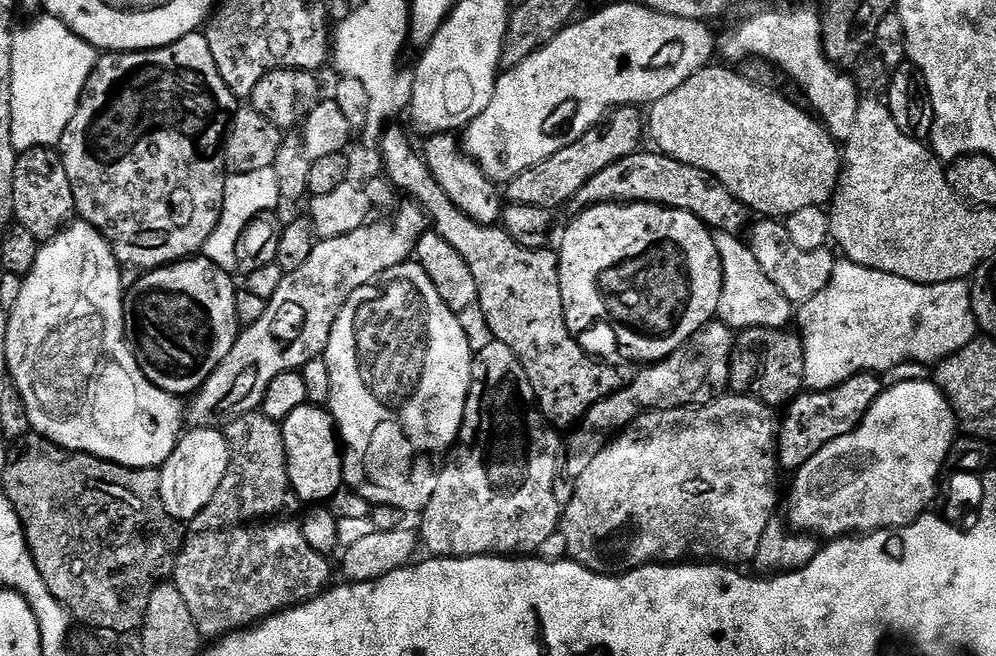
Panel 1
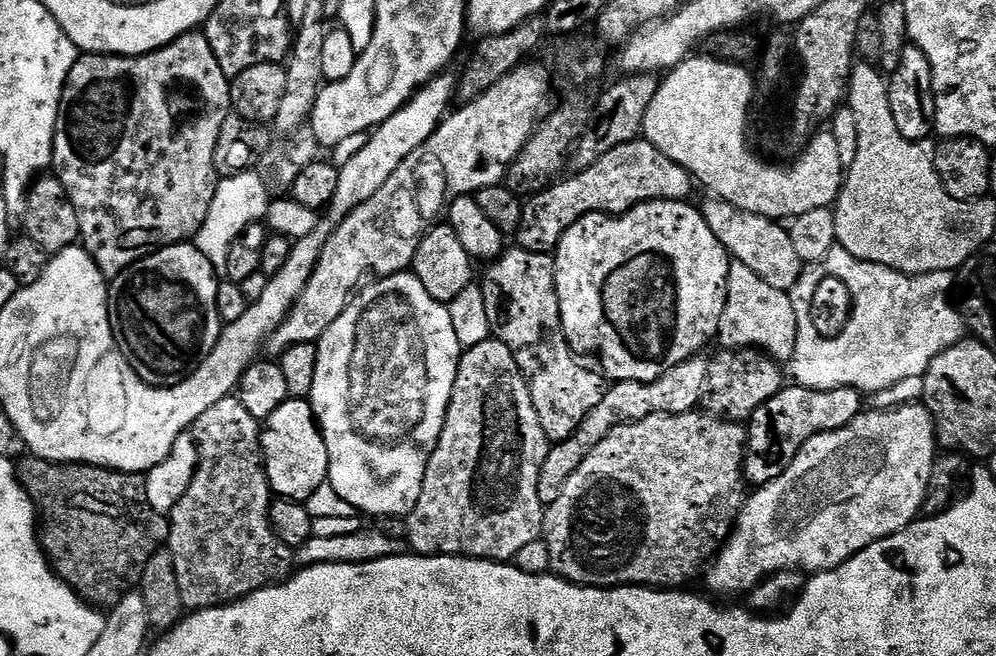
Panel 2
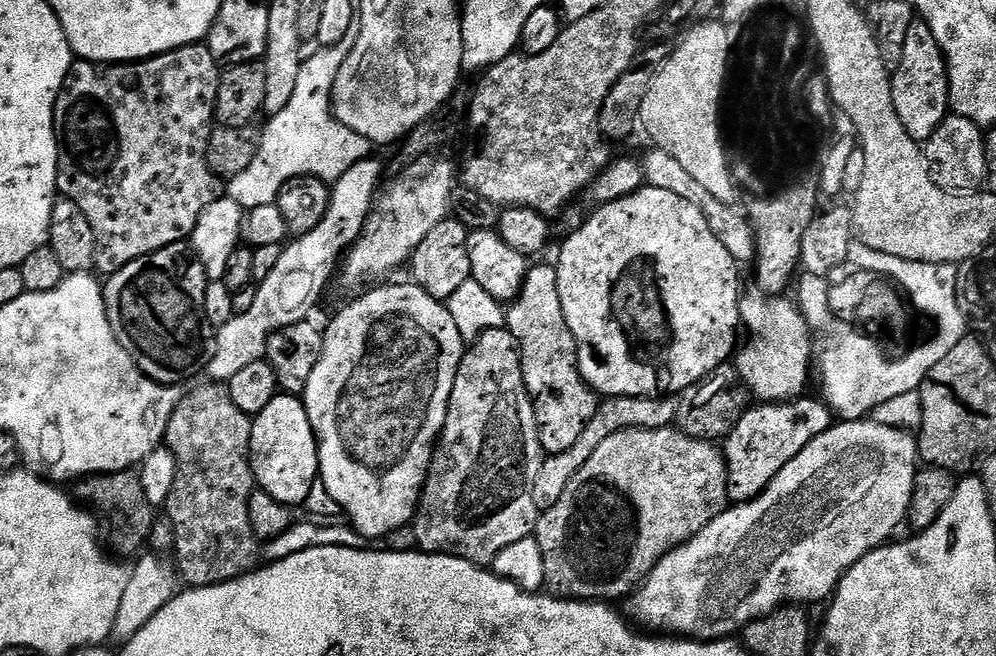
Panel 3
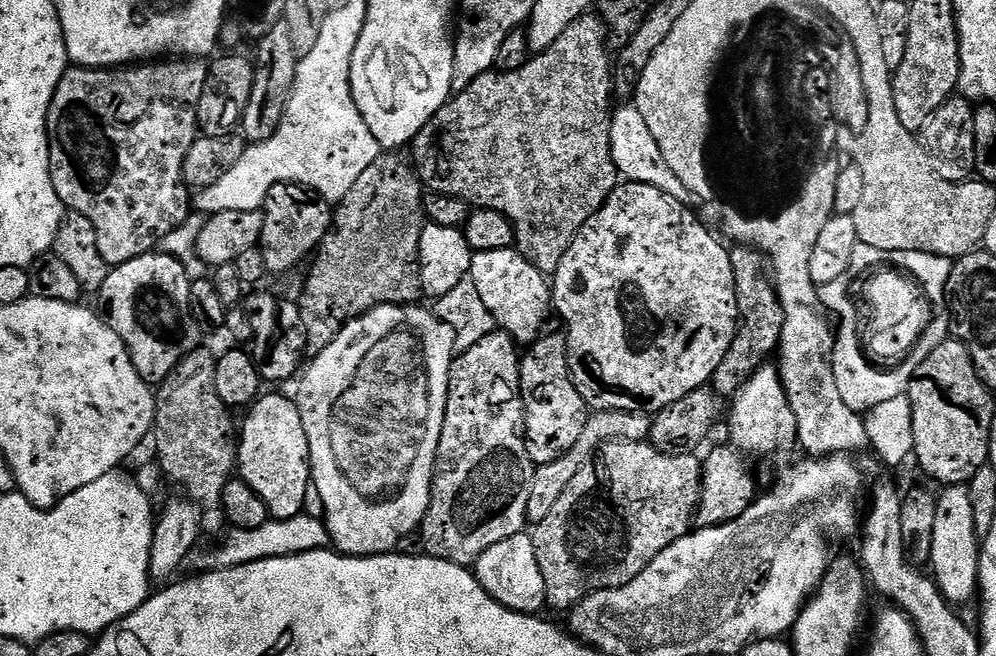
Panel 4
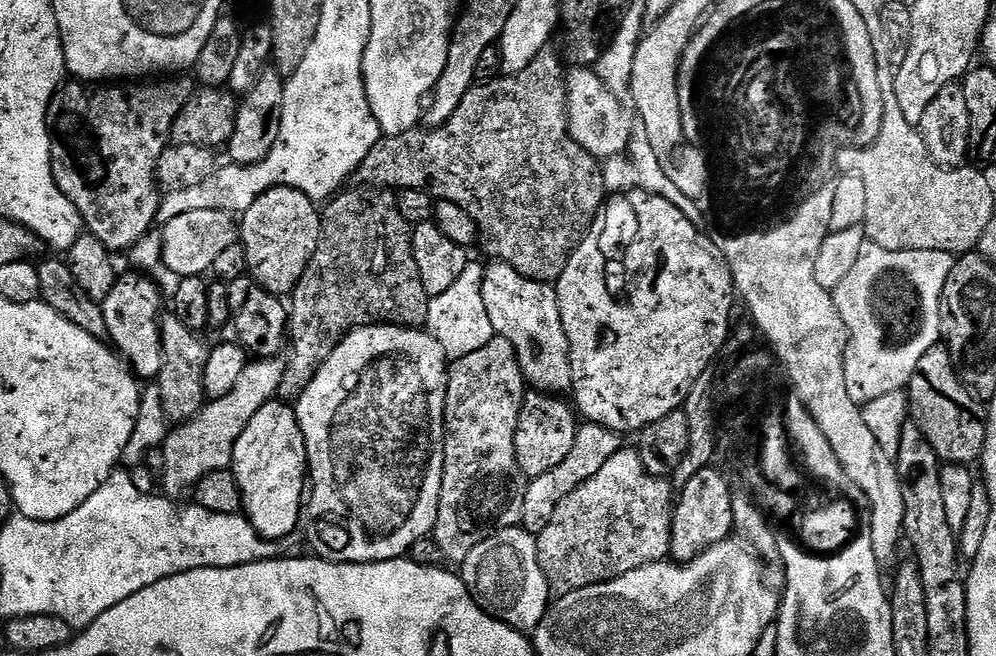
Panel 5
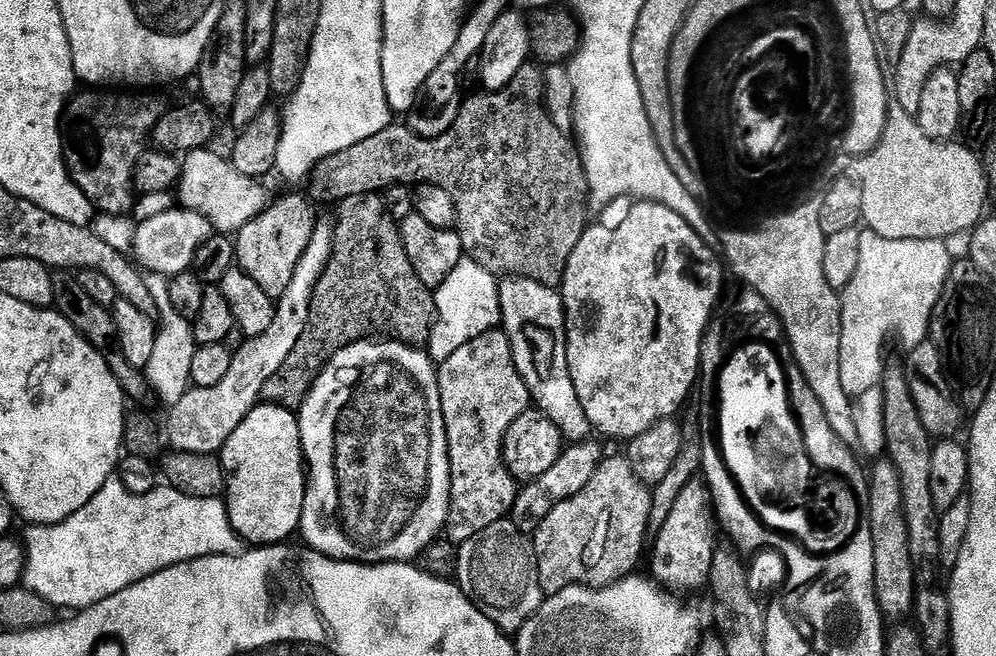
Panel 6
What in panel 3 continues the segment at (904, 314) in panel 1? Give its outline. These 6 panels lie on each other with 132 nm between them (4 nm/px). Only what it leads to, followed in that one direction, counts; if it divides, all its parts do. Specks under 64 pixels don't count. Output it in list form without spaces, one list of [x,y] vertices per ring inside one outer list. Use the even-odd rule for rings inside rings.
[[[853,239],[848,251],[848,264],[864,272],[873,272],[871,275],[876,278],[903,280],[916,297],[917,304],[930,316],[933,336],[928,338],[925,346],[919,348],[916,355],[904,360],[904,364],[864,364],[872,344],[868,344],[868,340],[860,340],[860,335],[844,328],[844,324],[836,324],[834,317],[828,316],[832,308],[829,281],[812,272],[804,272],[795,281],[794,300],[812,329],[815,347],[824,348],[824,353],[818,356],[820,384],[824,387],[822,399],[841,421],[863,420],[878,406],[882,406],[882,402],[898,398],[898,394],[917,391],[930,370],[934,370],[934,366],[938,366],[938,362],[942,362],[942,358],[946,358],[946,354],[950,354],[950,350],[954,350],[954,346],[958,346],[966,334],[966,317],[960,309],[960,299],[956,297],[957,265],[923,264],[910,262],[906,258],[886,257],[878,250],[870,250],[870,246],[857,239]]]

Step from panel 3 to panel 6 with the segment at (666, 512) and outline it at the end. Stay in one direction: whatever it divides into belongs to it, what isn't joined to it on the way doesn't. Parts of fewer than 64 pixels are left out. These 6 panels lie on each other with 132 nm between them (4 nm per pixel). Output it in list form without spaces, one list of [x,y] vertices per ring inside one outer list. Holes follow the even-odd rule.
[[[623,455],[612,456],[597,467],[594,478],[582,486],[574,498],[554,506],[542,522],[542,526],[534,533],[536,549],[536,565],[540,575],[540,585],[545,593],[561,592],[575,584],[583,588],[605,588],[607,584],[617,584],[626,576],[637,571],[636,562],[644,548],[648,529],[648,514],[652,509],[652,494],[645,485],[632,473],[632,465]]]

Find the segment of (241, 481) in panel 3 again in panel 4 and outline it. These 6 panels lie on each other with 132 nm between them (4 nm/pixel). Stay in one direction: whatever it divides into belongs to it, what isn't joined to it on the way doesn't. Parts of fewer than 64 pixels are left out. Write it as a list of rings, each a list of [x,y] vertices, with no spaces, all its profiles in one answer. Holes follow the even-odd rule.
[[[204,346],[191,352],[155,389],[154,435],[158,438],[160,471],[173,485],[181,484],[184,487],[183,495],[199,506],[203,513],[202,528],[205,533],[225,527],[223,494],[238,468],[238,448],[234,443],[238,428],[232,425],[233,413],[222,402],[222,398],[218,398],[218,390],[214,387],[215,369],[216,356]]]

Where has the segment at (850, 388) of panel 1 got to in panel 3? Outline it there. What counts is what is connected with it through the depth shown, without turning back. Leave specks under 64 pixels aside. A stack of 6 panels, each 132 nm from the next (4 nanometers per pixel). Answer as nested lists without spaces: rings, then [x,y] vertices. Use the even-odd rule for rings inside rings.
[[[805,394],[799,400],[783,404],[757,403],[749,407],[734,426],[734,430],[722,444],[724,461],[728,463],[728,499],[736,504],[747,504],[765,492],[768,483],[818,434],[830,430],[834,413],[823,399],[811,400]]]

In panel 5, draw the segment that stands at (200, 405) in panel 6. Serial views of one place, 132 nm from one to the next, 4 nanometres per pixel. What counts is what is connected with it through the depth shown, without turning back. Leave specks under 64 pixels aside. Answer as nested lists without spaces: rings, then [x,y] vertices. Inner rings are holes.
[[[280,358],[253,359],[246,366],[246,370],[242,370],[238,382],[234,385],[234,390],[230,390],[230,394],[226,394],[226,398],[208,400],[197,416],[187,422],[177,423],[169,431],[162,445],[165,454],[165,474],[162,479],[163,495],[169,498],[184,496],[187,492],[189,495],[195,489],[197,482],[206,478],[206,474],[214,474],[223,468],[231,469],[234,446],[238,442],[238,438],[242,438],[242,430],[246,430],[250,418],[254,418],[254,414],[258,414],[258,410],[262,410],[262,406],[269,404],[279,393],[284,366],[285,361]]]

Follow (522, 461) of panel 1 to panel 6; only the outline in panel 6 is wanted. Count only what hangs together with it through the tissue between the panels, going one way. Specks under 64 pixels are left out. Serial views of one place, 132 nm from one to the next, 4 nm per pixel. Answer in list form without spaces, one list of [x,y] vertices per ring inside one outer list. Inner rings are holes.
[[[491,330],[466,342],[438,370],[438,415],[444,421],[452,471],[446,536],[453,542],[463,542],[512,511],[518,482],[504,468],[502,445],[514,418],[529,411],[530,397],[516,369],[508,335],[502,330]]]

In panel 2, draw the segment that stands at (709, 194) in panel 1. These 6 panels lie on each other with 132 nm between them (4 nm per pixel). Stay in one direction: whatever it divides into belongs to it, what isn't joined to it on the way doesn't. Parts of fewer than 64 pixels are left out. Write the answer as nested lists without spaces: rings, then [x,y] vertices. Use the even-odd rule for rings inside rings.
[[[637,138],[626,142],[622,146],[614,146],[610,154],[598,158],[594,166],[586,170],[569,175],[569,180],[560,178],[543,192],[529,195],[523,201],[522,222],[518,226],[514,237],[515,243],[528,252],[551,253],[556,245],[560,243],[560,238],[574,226],[583,216],[593,214],[619,214],[629,212],[636,204],[645,204],[648,200],[683,200],[689,199],[692,192],[694,177],[691,172],[687,172],[682,165],[666,158],[662,150],[658,150],[648,140]]]

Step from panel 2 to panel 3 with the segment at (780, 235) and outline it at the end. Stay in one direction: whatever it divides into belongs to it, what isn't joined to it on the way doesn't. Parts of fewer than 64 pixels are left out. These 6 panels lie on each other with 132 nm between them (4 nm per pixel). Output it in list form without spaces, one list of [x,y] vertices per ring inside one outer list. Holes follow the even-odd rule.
[[[659,150],[651,151],[642,156],[645,181],[658,190],[670,190],[670,194],[678,194],[678,198],[686,198],[686,202],[694,202],[694,206],[702,210],[714,238],[718,238],[718,242],[722,242],[722,246],[730,250],[732,257],[737,262],[751,261],[756,254],[756,234],[747,215],[740,213],[739,216],[733,205],[723,204],[721,200],[714,198],[714,194],[710,194],[710,190],[703,188],[693,176],[686,174],[684,167],[676,159],[670,158],[670,154]]]

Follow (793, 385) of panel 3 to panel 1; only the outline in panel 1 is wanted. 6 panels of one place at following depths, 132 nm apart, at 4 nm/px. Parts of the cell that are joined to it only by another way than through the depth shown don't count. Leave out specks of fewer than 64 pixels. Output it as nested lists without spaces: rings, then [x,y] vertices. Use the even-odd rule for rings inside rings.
[[[720,234],[714,240],[716,252],[720,256],[720,264],[724,268],[724,280],[720,284],[720,301],[716,316],[719,323],[733,330],[746,328],[783,328],[794,320],[794,305],[787,300],[766,278],[766,274],[756,265],[751,249],[736,234]]]

